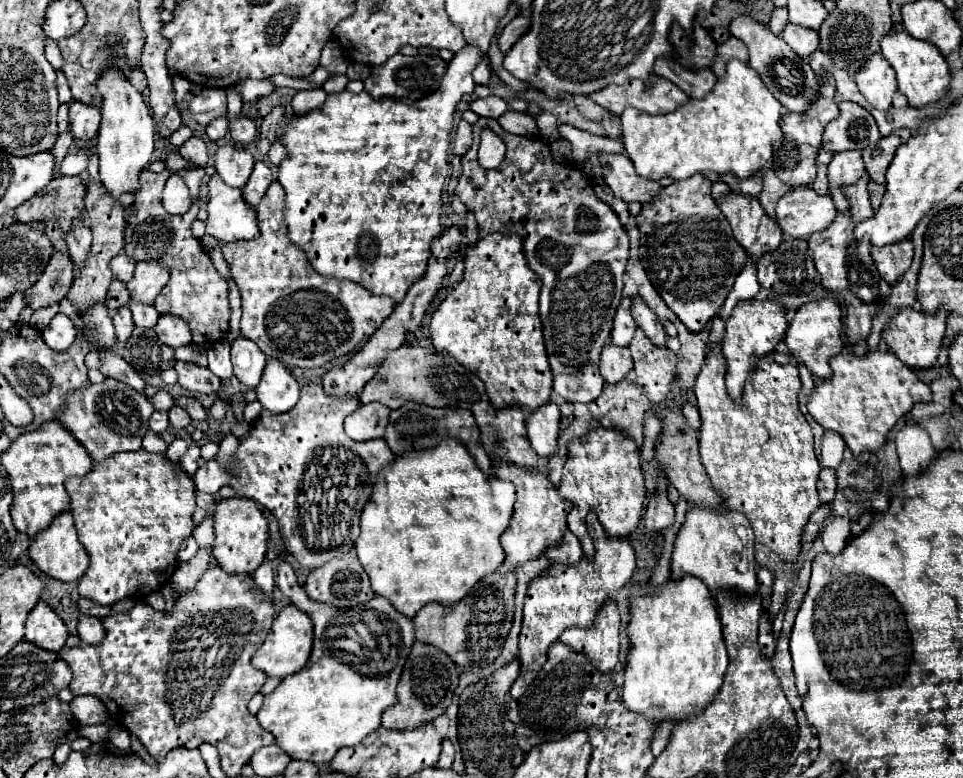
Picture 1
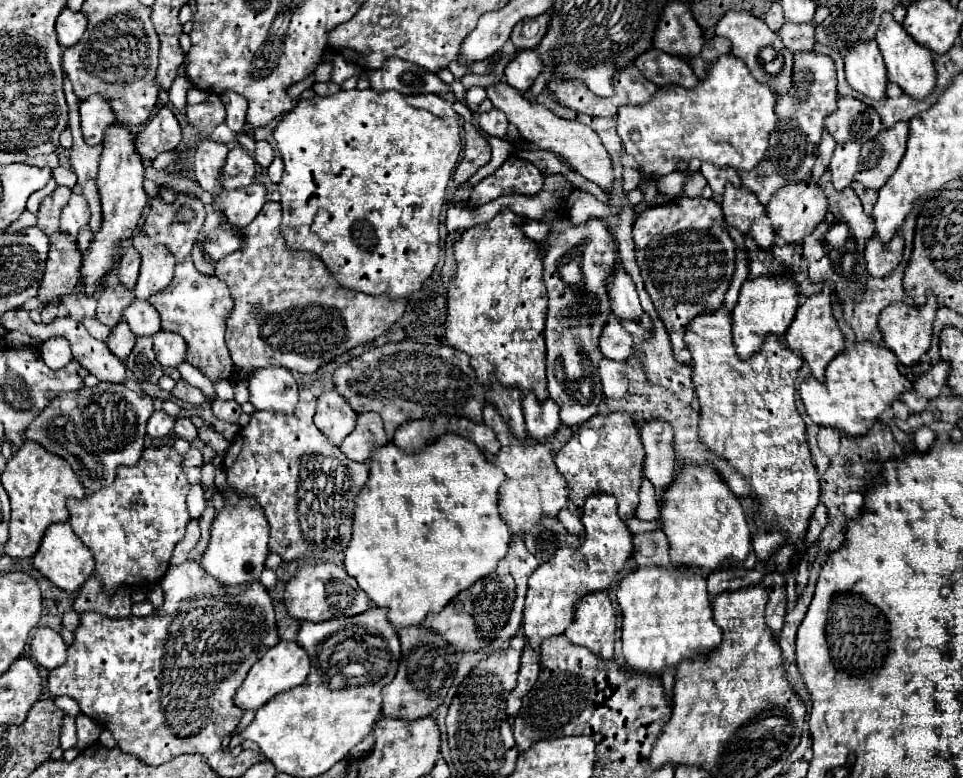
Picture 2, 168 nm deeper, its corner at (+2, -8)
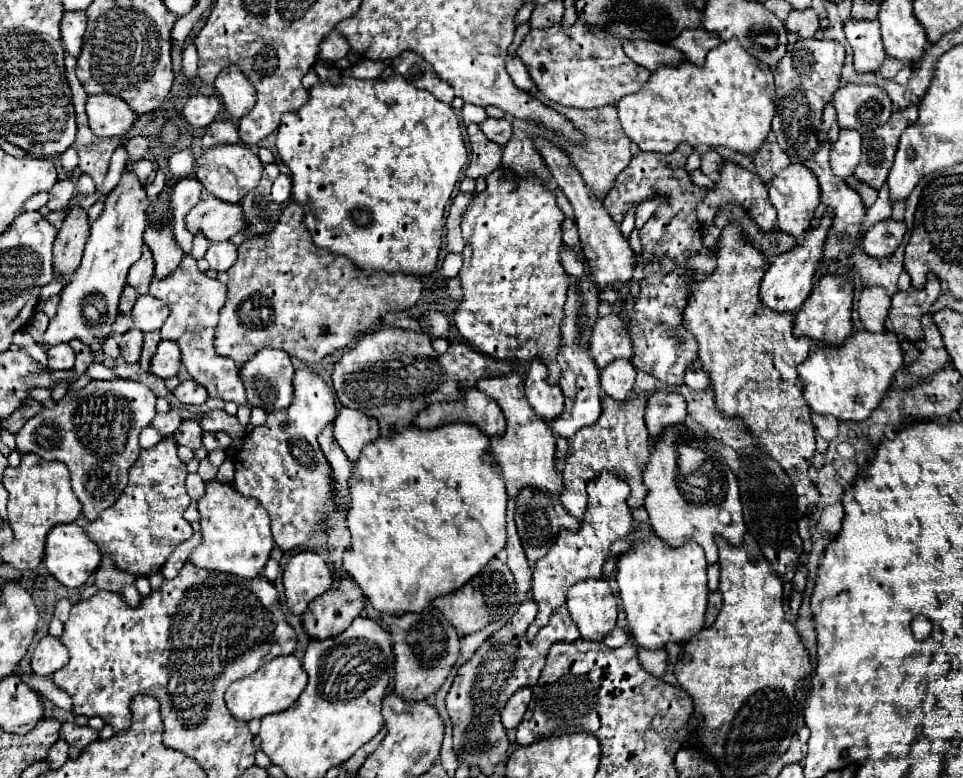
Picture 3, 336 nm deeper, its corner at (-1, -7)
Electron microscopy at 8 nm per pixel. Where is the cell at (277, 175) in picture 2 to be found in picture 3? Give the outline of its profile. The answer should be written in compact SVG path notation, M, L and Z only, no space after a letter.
M279 175L277 179L275 179L275 183L273 183L273 201L275 203L283 203L283 201L287 201L289 199L289 195L291 195L291 179L289 179L289 175Z

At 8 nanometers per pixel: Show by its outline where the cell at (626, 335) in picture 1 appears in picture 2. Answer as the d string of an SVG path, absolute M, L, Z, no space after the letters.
M610 316L600 334L600 352L610 360L626 360L632 352L632 336L622 328L616 316Z

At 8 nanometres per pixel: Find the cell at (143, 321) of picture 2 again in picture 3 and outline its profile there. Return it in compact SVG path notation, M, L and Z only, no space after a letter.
M139 295L133 305L133 327L141 329L143 333L159 331L165 319L169 317L169 309L163 301L151 297L151 295Z

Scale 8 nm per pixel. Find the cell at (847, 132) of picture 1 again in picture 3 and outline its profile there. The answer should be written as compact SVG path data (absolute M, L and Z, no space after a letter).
M845 85L835 91L833 107L841 129L857 129L865 135L891 117L891 99L873 85Z

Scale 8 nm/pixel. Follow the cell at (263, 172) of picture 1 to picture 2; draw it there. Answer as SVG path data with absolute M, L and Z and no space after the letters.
M252 182L250 186L238 190L222 190L222 194L214 200L214 208L220 210L232 226L244 228L258 216L264 202L266 202L264 186Z

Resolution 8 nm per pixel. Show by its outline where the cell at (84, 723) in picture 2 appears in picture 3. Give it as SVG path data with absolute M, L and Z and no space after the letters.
M63 723L61 727L61 733L59 733L59 739L65 739L71 747L77 747L77 749L85 749L85 745L93 743L99 739L99 731L95 731L93 727L89 725L77 725L77 723Z

